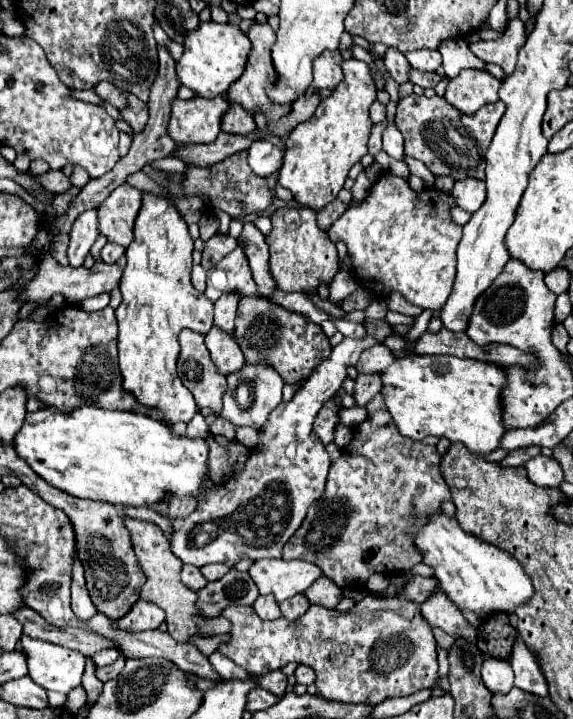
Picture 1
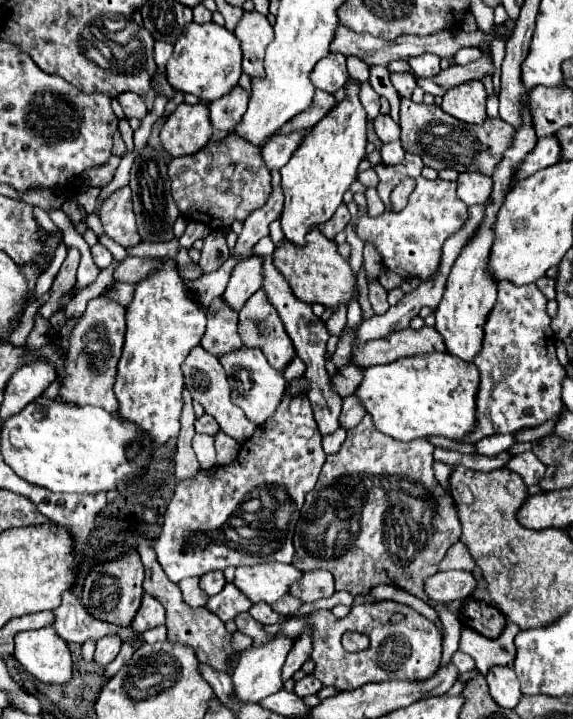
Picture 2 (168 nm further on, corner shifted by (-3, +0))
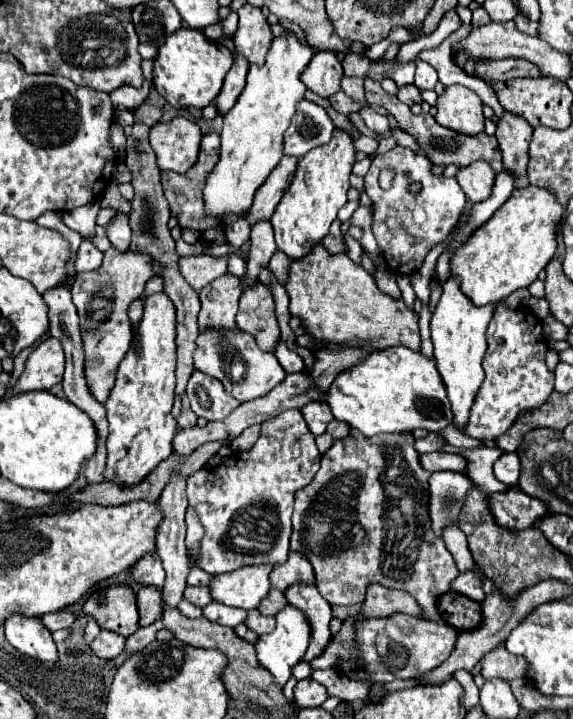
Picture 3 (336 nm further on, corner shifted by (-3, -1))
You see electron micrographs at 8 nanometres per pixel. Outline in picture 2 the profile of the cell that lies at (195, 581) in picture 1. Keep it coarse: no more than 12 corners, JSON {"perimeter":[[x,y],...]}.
{"perimeter":[[198,576],[180,580],[184,602],[192,608],[204,606],[206,592]]}

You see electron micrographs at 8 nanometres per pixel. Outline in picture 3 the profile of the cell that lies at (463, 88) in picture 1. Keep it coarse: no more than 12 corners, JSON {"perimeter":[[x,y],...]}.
{"perimeter":[[462,85],[438,97],[438,125],[462,135],[484,131],[480,97]]}

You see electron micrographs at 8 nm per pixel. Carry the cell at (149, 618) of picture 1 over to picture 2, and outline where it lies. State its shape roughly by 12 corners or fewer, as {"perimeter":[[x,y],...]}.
{"perimeter":[[150,594],[132,620],[138,634],[164,624],[164,606]]}

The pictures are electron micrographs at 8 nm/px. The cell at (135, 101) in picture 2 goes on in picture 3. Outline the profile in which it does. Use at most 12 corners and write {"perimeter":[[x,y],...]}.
{"perimeter":[[142,105],[134,111],[142,123],[152,127],[160,121],[158,105]]}

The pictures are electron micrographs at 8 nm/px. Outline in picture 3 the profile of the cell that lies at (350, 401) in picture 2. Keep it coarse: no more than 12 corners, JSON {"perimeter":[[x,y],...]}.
{"perimeter":[[336,419],[328,425],[326,433],[342,439],[350,433],[344,421]]}

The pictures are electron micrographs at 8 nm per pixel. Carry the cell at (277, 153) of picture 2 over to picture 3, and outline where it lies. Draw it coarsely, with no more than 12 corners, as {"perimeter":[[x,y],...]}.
{"perimeter":[[300,101],[284,133],[284,155],[328,143],[332,119]]}

